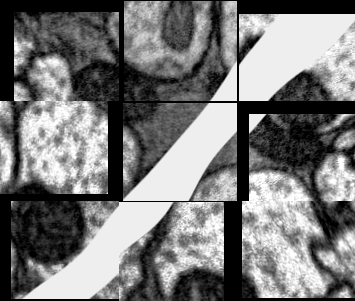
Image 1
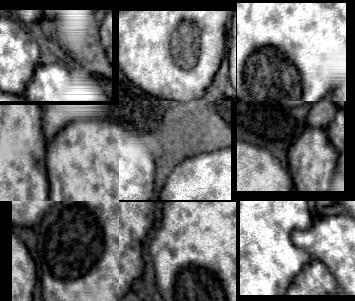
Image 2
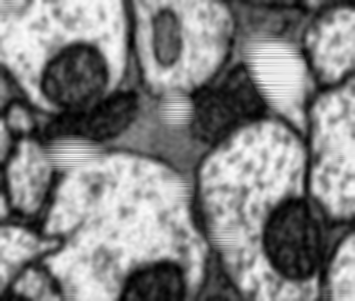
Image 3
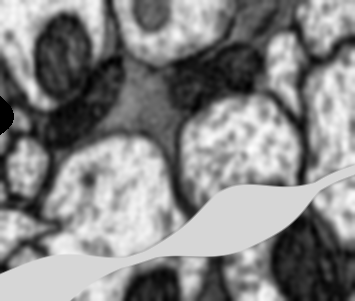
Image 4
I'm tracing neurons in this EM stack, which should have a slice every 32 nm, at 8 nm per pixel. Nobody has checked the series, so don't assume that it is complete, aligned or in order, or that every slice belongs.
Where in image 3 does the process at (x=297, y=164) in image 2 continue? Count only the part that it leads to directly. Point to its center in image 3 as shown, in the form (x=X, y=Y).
(x=28, y=176)

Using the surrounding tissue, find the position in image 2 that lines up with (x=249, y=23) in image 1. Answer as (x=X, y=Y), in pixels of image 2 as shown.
(x=256, y=30)

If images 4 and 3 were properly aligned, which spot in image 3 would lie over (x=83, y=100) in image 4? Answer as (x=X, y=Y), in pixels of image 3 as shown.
(x=90, y=117)

